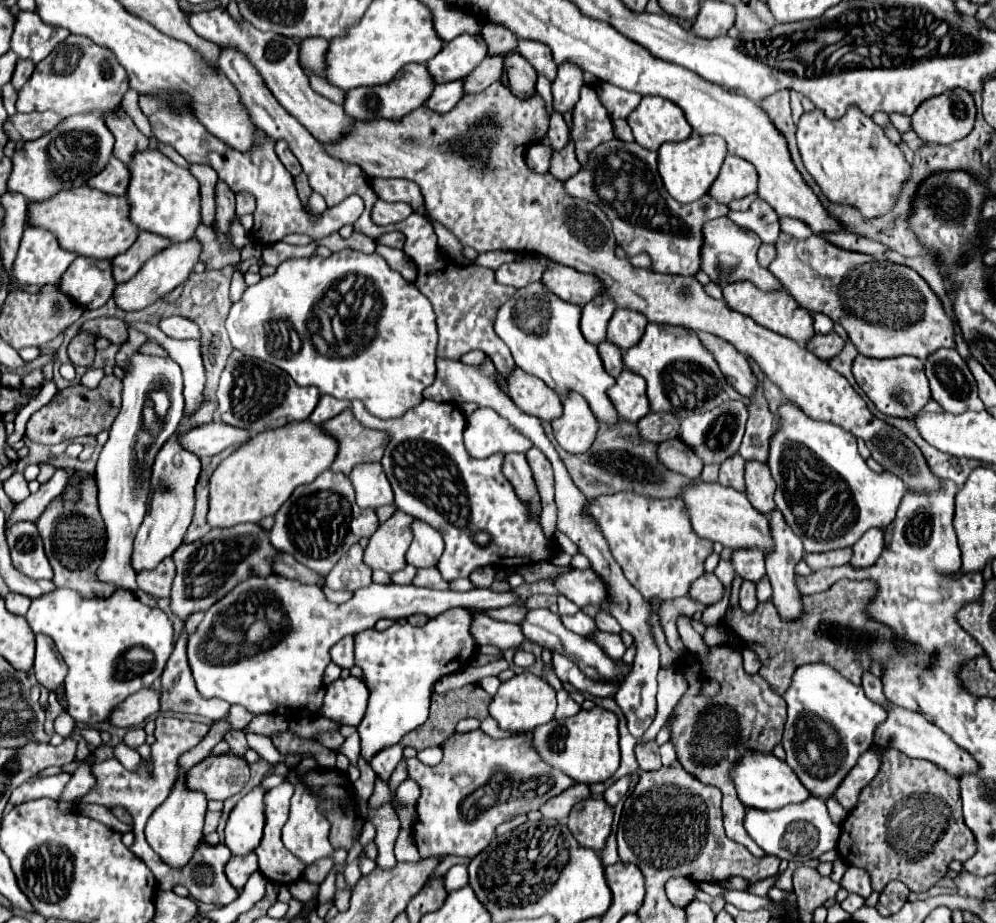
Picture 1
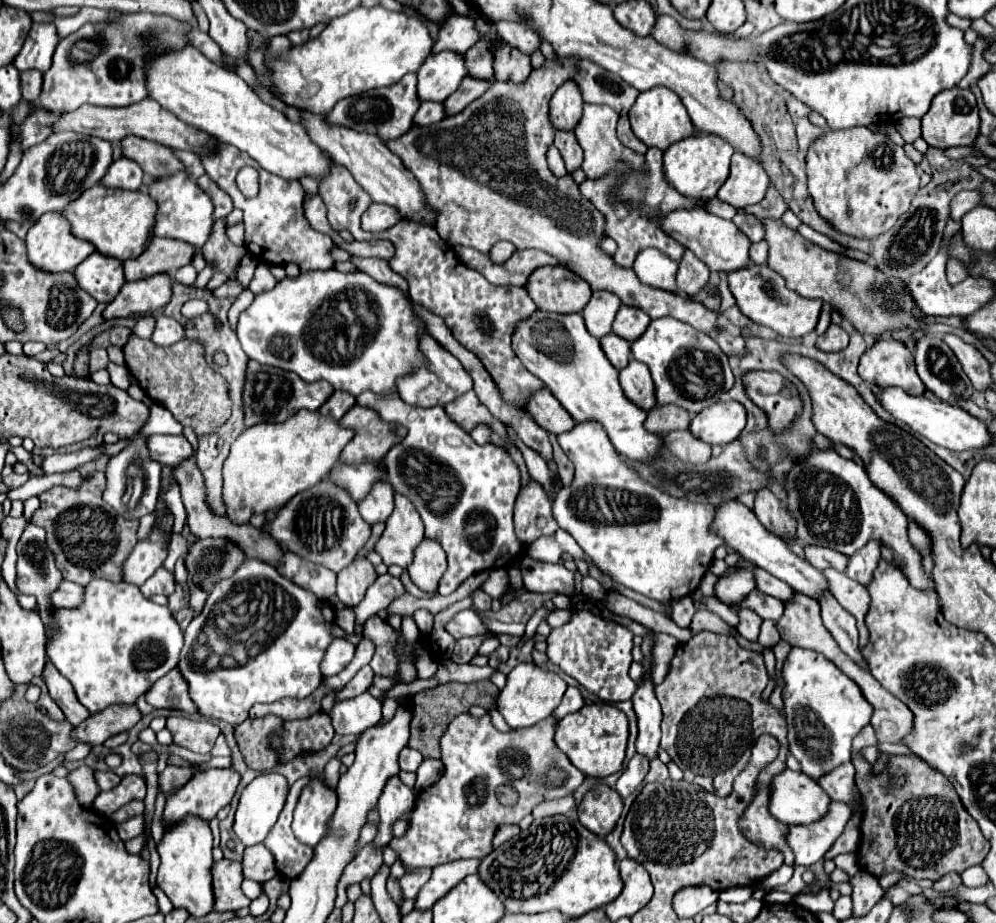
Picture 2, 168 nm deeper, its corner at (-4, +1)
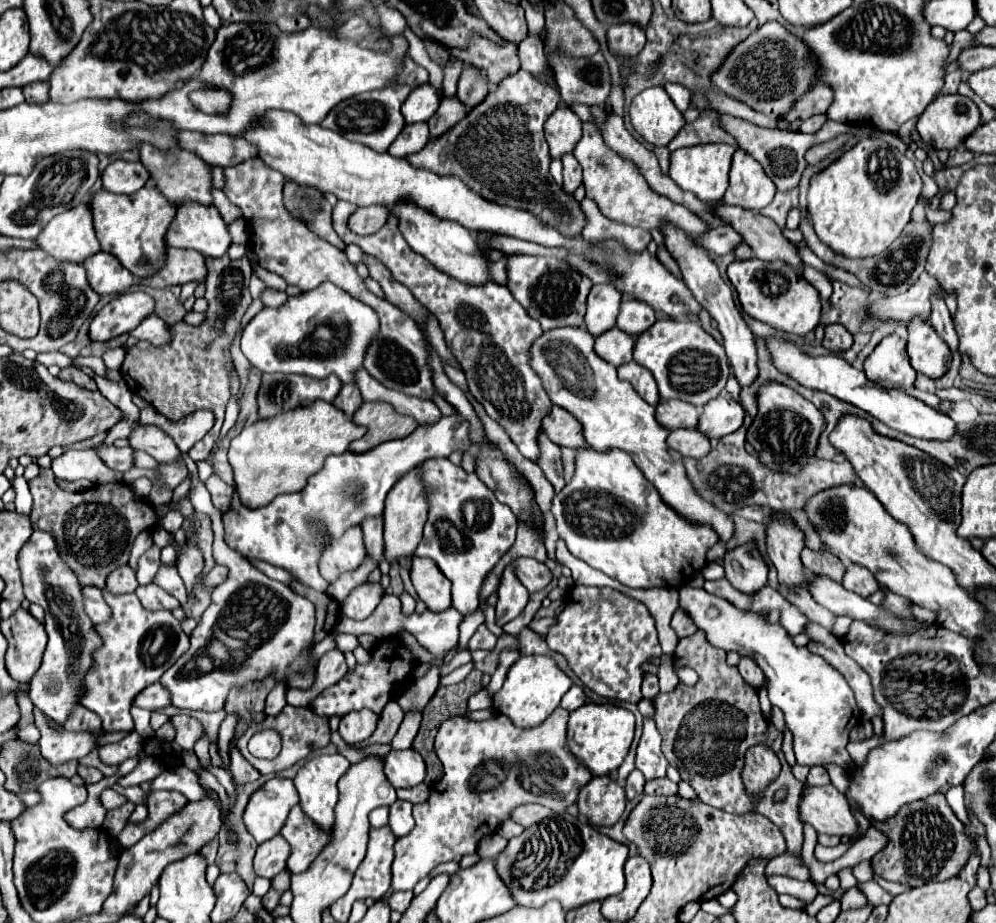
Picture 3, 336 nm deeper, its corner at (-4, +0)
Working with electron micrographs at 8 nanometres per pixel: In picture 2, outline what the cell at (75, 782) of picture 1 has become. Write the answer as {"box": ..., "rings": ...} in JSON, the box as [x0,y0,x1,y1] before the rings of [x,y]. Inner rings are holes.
{"box":[95,771,121,791],"rings":[[[95,771],[95,783],[99,785],[101,791],[107,791],[111,787],[115,787],[121,781],[119,775],[115,775],[113,771]]]}

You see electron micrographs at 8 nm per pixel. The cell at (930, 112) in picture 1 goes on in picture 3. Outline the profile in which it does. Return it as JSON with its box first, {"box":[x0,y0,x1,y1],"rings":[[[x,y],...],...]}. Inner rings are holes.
{"box":[917,94,979,150],"rings":[[[961,94],[937,96],[919,116],[917,132],[937,150],[953,150],[979,126],[979,108]]]}

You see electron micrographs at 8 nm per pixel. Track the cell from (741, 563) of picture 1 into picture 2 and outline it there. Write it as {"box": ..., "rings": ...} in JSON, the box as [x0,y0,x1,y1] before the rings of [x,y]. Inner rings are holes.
{"box":[753,567,793,601],"rings":[[[753,567],[753,575],[755,575],[755,583],[757,583],[759,591],[763,591],[767,595],[773,595],[773,597],[777,597],[781,601],[791,599],[793,589],[787,583],[783,583],[781,579],[775,579],[771,573],[767,573],[767,571],[759,569],[759,567]]]}

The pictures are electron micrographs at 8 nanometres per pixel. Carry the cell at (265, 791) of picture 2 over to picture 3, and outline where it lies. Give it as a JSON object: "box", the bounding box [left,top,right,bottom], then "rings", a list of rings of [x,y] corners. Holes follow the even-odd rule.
{"box":[245,778,299,844],"rings":[[[271,778],[249,800],[245,808],[245,824],[253,838],[261,844],[277,836],[291,812],[299,804],[299,794],[289,778]]]}

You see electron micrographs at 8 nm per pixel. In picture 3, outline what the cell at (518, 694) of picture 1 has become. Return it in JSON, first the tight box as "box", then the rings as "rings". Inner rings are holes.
{"box":[493,656,573,728],"rings":[[[521,656],[507,672],[507,680],[499,694],[493,696],[493,708],[505,716],[509,716],[521,728],[533,728],[551,714],[563,694],[573,686],[571,678],[557,666],[557,662],[549,656]]]}

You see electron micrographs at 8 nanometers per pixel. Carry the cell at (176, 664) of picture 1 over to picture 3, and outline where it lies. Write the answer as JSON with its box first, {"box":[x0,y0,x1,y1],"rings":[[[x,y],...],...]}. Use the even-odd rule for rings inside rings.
{"box":[133,684,171,710],"rings":[[[149,684],[147,688],[143,688],[143,692],[139,692],[133,700],[133,706],[137,708],[145,708],[145,710],[163,710],[167,706],[171,706],[171,702],[167,700],[167,692],[165,688],[161,688],[161,684]]]}

